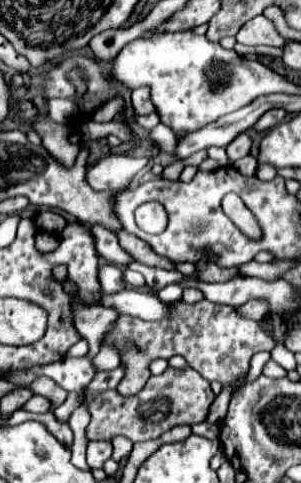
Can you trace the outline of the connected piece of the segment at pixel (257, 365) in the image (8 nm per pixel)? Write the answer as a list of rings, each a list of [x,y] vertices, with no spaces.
[[[259,352],[259,354],[255,354],[255,356],[251,358],[251,368],[249,368],[249,372],[247,372],[247,376],[245,376],[245,382],[243,382],[237,390],[241,390],[245,384],[253,382],[253,380],[261,374],[261,370],[263,370],[263,366],[265,366],[265,362],[267,362],[269,358],[271,358],[269,352]]]

